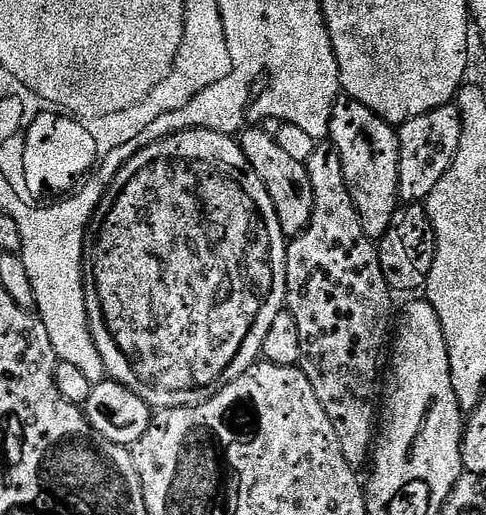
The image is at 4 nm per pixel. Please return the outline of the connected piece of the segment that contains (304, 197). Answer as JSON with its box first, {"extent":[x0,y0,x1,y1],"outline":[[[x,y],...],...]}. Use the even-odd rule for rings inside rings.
{"extent":[238,129,314,237],"outline":[[[248,129],[239,136],[238,142],[246,161],[258,173],[262,185],[266,185],[266,193],[270,193],[270,201],[274,201],[274,213],[278,213],[278,225],[282,225],[285,237],[303,234],[314,217],[314,185],[310,185],[310,173],[302,161],[294,161],[271,134],[260,131],[264,129]]]}

